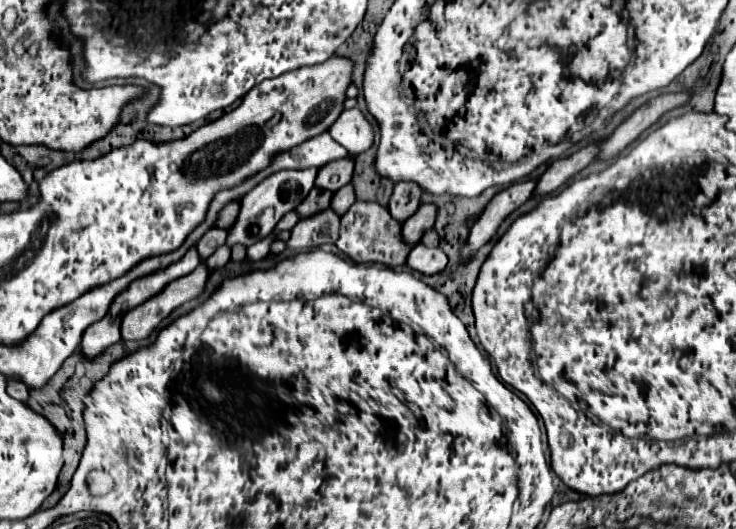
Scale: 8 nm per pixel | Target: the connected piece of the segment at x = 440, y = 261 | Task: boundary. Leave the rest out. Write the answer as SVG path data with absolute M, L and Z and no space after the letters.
M417 243L413 247L413 251L409 253L407 265L423 275L435 275L441 273L447 265L447 255L441 249L429 249L421 243Z

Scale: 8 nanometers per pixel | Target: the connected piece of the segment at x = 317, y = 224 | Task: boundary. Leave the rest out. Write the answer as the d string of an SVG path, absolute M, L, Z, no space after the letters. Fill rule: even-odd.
M325 209L313 217L305 217L301 219L293 231L291 231L291 239L287 241L289 249L313 249L315 245L323 245L323 243L335 243L339 235L339 215L333 209ZM329 223L331 225L331 233L329 235L321 235L321 227Z

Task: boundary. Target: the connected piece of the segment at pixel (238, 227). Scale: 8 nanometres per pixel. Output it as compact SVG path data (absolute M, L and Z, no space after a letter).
M289 169L289 171L279 171L279 173L273 173L269 175L265 181L261 181L257 185L257 189L251 189L243 199L241 199L241 213L235 221L235 225L229 229L229 235L227 235L227 245L235 245L235 243L241 243L245 247L265 239L273 229L275 225L279 223L279 219L297 209L299 203L307 197L307 193L313 189L315 185L315 177L317 177L317 171L319 169Z

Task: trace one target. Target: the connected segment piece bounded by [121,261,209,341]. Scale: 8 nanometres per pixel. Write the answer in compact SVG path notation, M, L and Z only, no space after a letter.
M203 261L193 273L179 277L177 281L171 281L161 293L151 297L149 301L133 307L129 313L125 313L121 323L121 335L125 341L139 341L147 339L151 331L179 305L195 299L207 281L209 267Z

